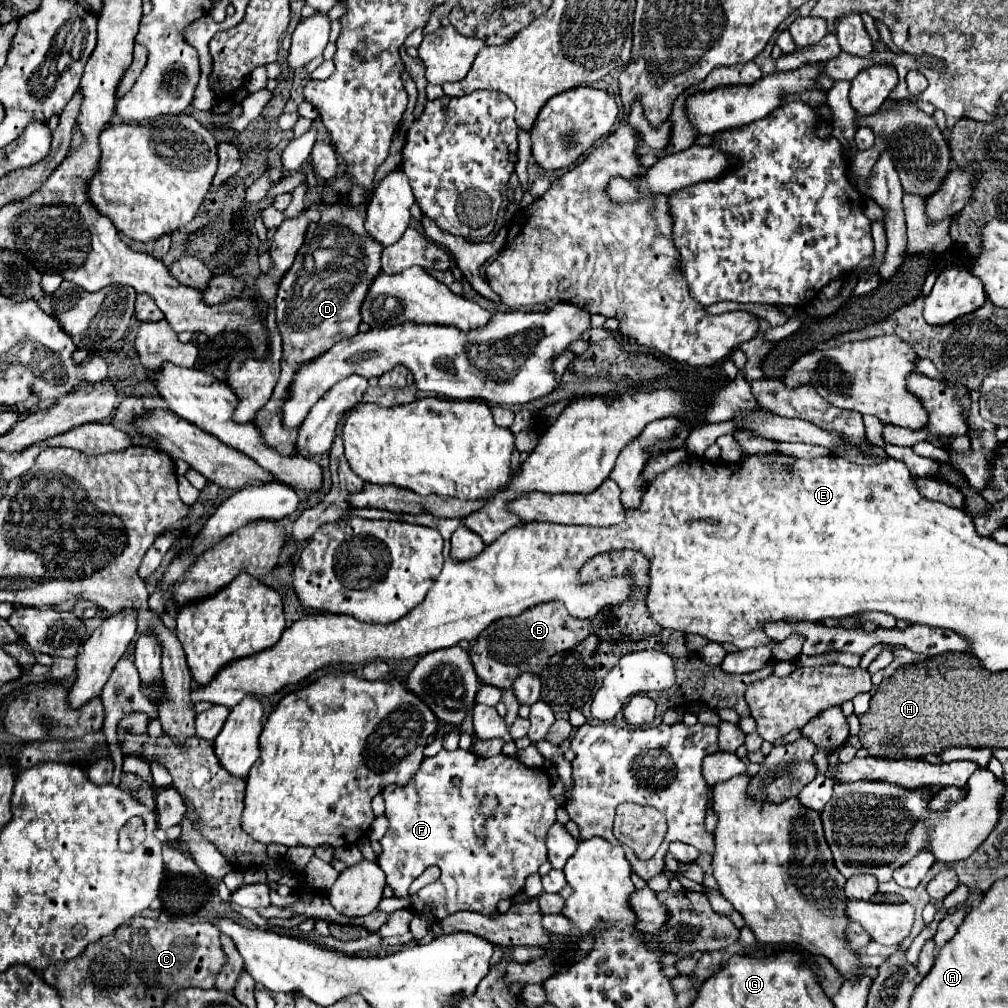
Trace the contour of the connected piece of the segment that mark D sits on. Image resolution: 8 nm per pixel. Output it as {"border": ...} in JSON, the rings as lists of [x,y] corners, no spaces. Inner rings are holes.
{"border":[[[349,201],[335,205],[321,203],[319,211],[321,221],[309,225],[305,243],[277,289],[275,321],[283,341],[281,377],[269,403],[255,415],[255,423],[265,443],[281,455],[297,453],[297,431],[285,431],[285,427],[281,427],[281,403],[285,401],[285,391],[289,391],[289,383],[293,383],[297,367],[301,367],[301,363],[309,363],[309,359],[317,359],[317,355],[323,355],[335,343],[359,333],[359,307],[369,285],[381,271],[379,259],[383,249],[377,241],[367,237],[363,227],[365,205],[351,207]]]}

